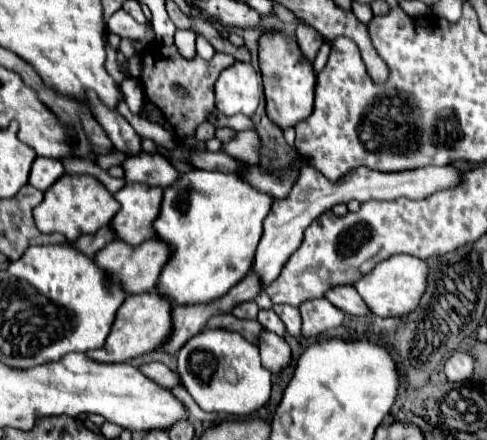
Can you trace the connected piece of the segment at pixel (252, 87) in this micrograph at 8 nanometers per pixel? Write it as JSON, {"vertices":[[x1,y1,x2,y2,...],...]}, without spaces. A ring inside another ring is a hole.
{"vertices":[[236,61,216,81,216,109,226,117,242,113,252,117,260,105,260,75,252,65]]}

